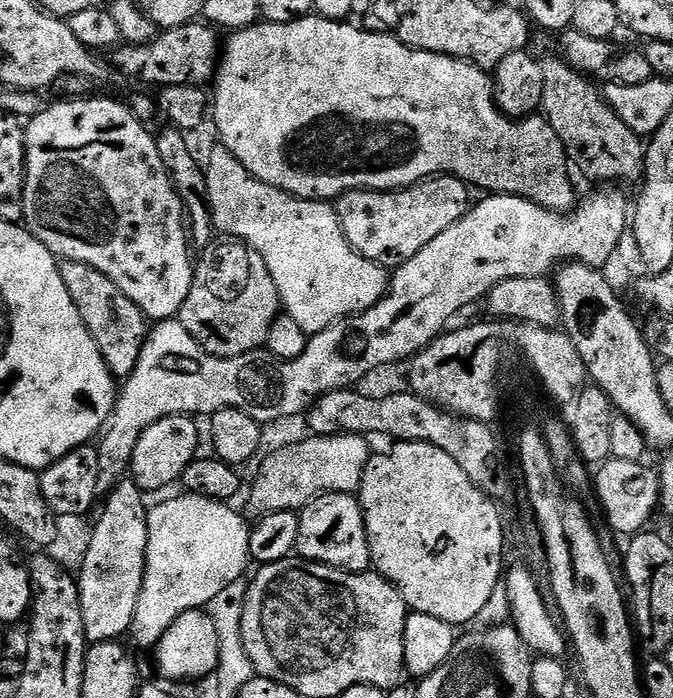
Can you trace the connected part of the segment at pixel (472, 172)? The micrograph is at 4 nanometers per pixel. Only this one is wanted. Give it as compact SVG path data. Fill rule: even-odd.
M318 15L304 16L289 24L270 24L257 22L251 28L242 28L231 33L232 36L222 48L222 55L214 77L214 124L220 131L219 143L229 148L246 166L248 173L275 188L281 188L291 196L302 200L335 201L346 192L371 190L374 192L391 192L401 188L409 188L422 180L430 180L434 176L456 176L473 189L485 188L488 194L503 194L506 196L521 196L533 200L538 206L548 208L552 212L572 211L577 203L578 195L572 189L572 176L568 173L570 161L564 151L558 134L550 126L550 122L540 114L523 118L507 116L496 105L496 94L489 73L472 64L469 60L459 60L440 53L424 52L422 49L412 49L397 39L395 35L383 32L368 32L363 27L355 28L352 22L325 20Z

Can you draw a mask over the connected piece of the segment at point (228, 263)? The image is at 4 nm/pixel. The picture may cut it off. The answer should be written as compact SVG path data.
M216 238L199 253L195 261L190 294L186 294L186 302L182 302L178 319L182 326L186 326L186 330L190 330L202 350L222 358L234 358L238 354L263 349L268 343L270 326L281 312L278 286L274 286L274 278L270 278L270 270L266 270L262 254L258 254L242 240Z

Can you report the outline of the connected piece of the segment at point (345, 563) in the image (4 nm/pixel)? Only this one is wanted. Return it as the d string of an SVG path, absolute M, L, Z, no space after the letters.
M328 492L311 500L298 513L298 542L295 555L301 560L312 560L316 564L325 564L331 568L341 568L343 572L367 572L373 567L372 551L368 545L364 511L360 509L359 499L346 492Z

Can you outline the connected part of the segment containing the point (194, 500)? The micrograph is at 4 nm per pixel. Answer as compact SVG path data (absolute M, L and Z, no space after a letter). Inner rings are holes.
M179 494L180 496L172 496L169 500L164 500L161 504L151 505L148 508L148 545L146 546L146 562L144 563L144 589L138 598L138 606L134 610L134 618L132 619L132 627L130 636L133 636L142 647L148 650L155 649L159 640L166 634L171 624L186 611L194 611L196 609L207 609L208 603L212 598L221 593L230 582L243 577L250 565L250 524L247 519L239 511L232 509L231 503L222 500L211 500L205 496L194 496L191 494Z

